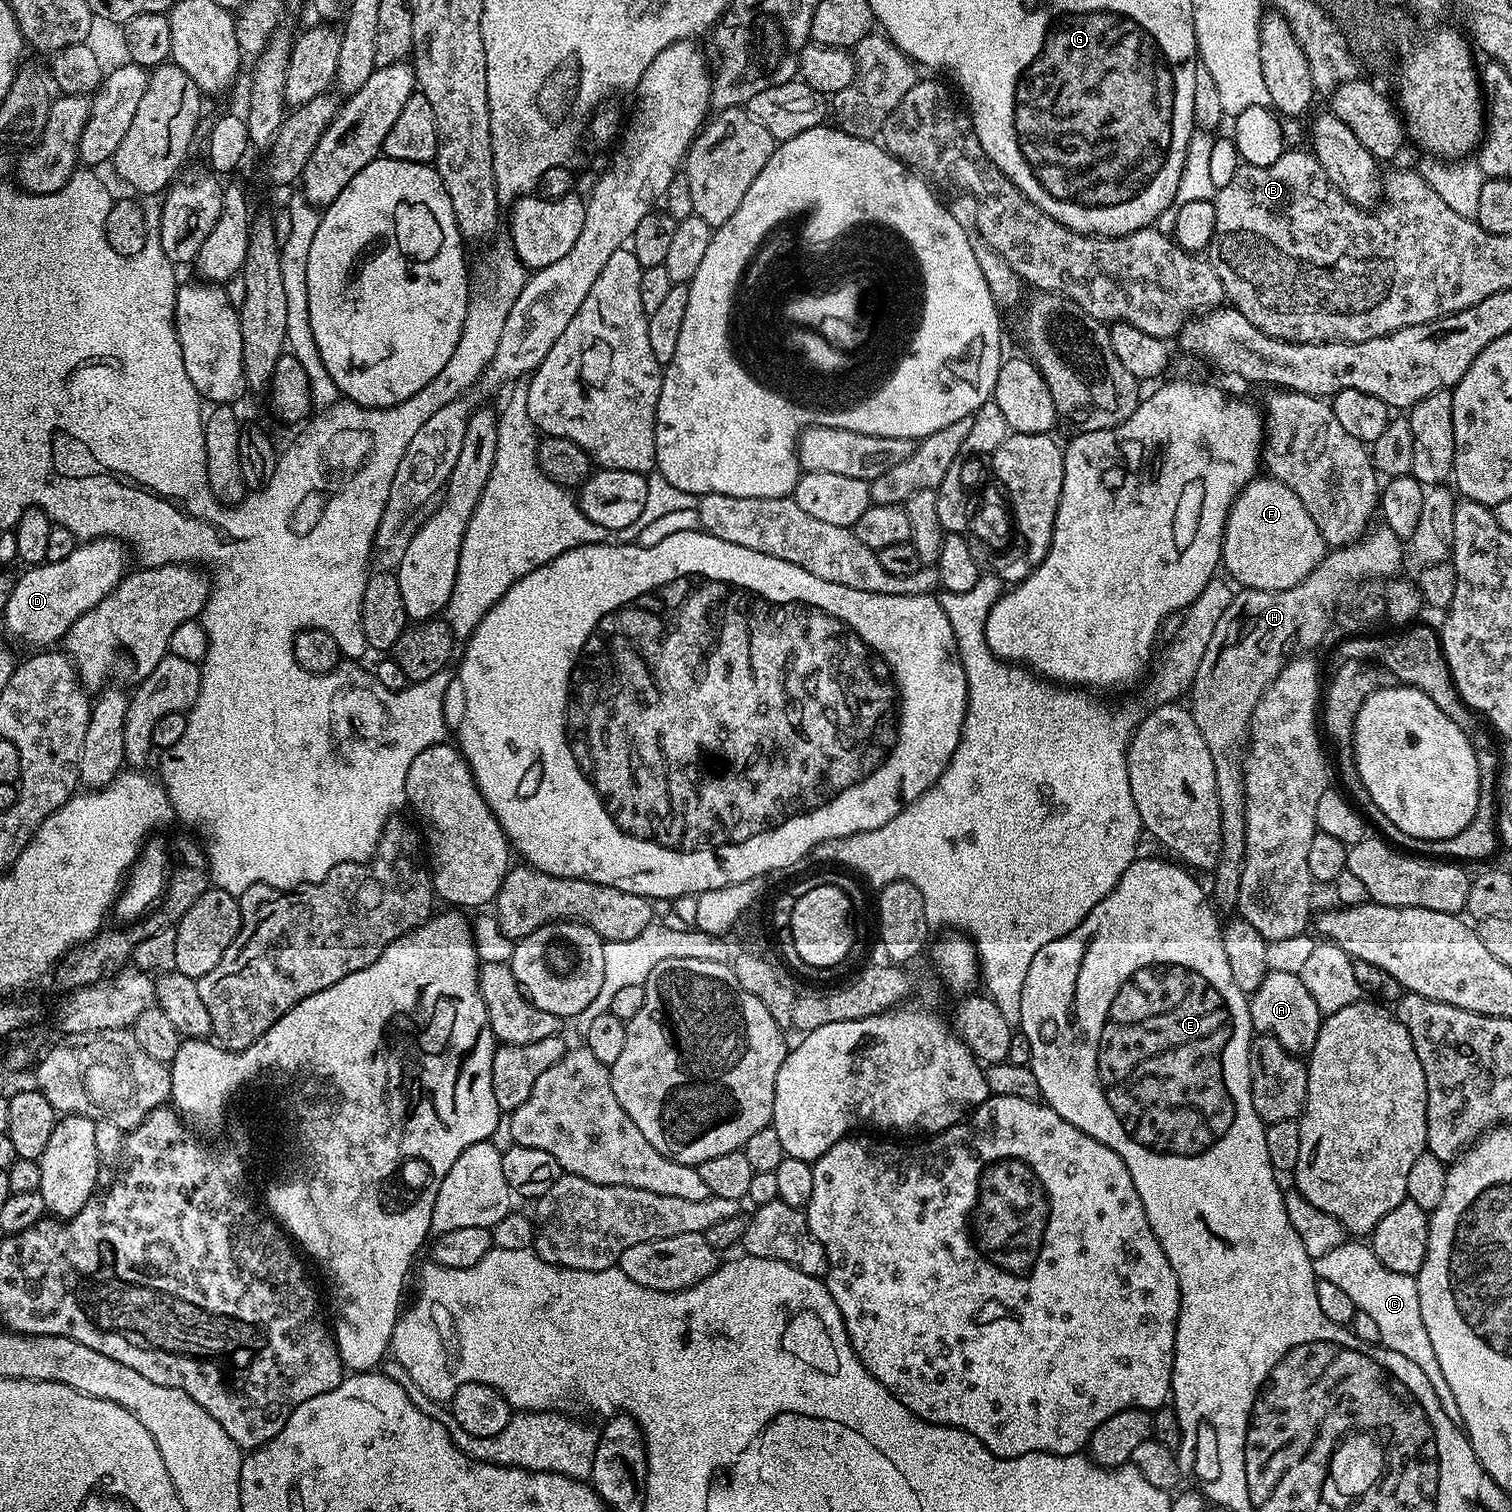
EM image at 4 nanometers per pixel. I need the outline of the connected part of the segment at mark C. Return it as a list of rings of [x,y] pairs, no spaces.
[[[1356,1238],[1349,1239],[1342,1246],[1334,1246],[1334,1250],[1313,1260],[1312,1269],[1317,1280],[1334,1282],[1334,1286],[1339,1286],[1354,1301],[1357,1312],[1370,1314],[1370,1319],[1378,1325],[1382,1334],[1380,1344],[1383,1347],[1394,1350],[1394,1354],[1410,1358],[1414,1366],[1422,1366],[1422,1374],[1430,1378],[1430,1386],[1434,1386],[1434,1394],[1438,1394],[1438,1402],[1442,1402],[1446,1418],[1459,1421],[1458,1402],[1454,1402],[1454,1394],[1450,1394],[1450,1385],[1442,1374],[1442,1366],[1438,1366],[1438,1358],[1434,1358],[1430,1334],[1426,1334],[1426,1326],[1422,1323],[1422,1306],[1418,1306],[1416,1277],[1388,1270],[1378,1262],[1372,1247]]]

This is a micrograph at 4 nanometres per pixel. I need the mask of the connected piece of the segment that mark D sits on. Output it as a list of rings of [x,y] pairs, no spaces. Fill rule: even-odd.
[[[102,536],[98,540],[86,540],[80,543],[77,543],[76,549],[72,551],[67,558],[62,558],[62,562],[45,562],[43,564],[38,564],[35,566],[25,567],[23,570],[24,573],[19,577],[18,575],[15,577],[12,592],[8,595],[8,601],[6,602],[6,606],[2,610],[2,616],[4,616],[4,628],[9,632],[7,635],[11,637],[13,641],[16,640],[29,640],[32,644],[40,644],[36,646],[52,646],[55,642],[63,641],[64,635],[70,630],[70,626],[74,626],[74,622],[78,622],[78,618],[84,613],[86,610],[90,610],[94,606],[98,606],[98,602],[102,602],[102,598],[106,598],[106,594],[110,594],[115,590],[118,586],[118,582],[124,579],[126,575],[126,569],[129,567],[128,564],[128,556],[130,560],[130,552],[127,547],[121,541],[113,540],[111,536]]]

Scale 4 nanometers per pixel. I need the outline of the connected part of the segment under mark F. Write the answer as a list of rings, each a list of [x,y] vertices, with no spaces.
[[[1257,478],[1237,494],[1224,522],[1222,568],[1237,585],[1240,583],[1241,589],[1290,590],[1316,569],[1324,555],[1322,534],[1314,526],[1310,510],[1302,506],[1302,498],[1290,486],[1271,478]]]

